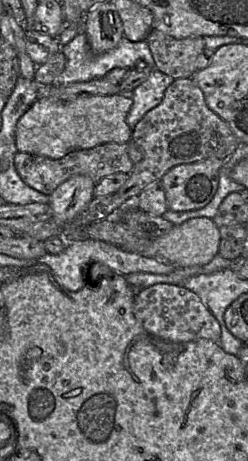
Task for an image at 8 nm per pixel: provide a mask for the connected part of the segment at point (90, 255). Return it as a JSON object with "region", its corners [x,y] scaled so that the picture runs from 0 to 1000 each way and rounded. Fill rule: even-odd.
{"region":[[[375,518],[278,523],[258,544],[242,551],[210,553],[185,549],[153,564],[153,570],[185,573],[210,586],[226,612],[274,631],[319,631],[351,616],[351,601],[371,592],[423,599],[444,592],[512,597],[524,592],[617,592],[681,594],[706,579],[637,568],[633,564],[585,557],[548,547],[524,547],[480,538],[456,529]]]}

